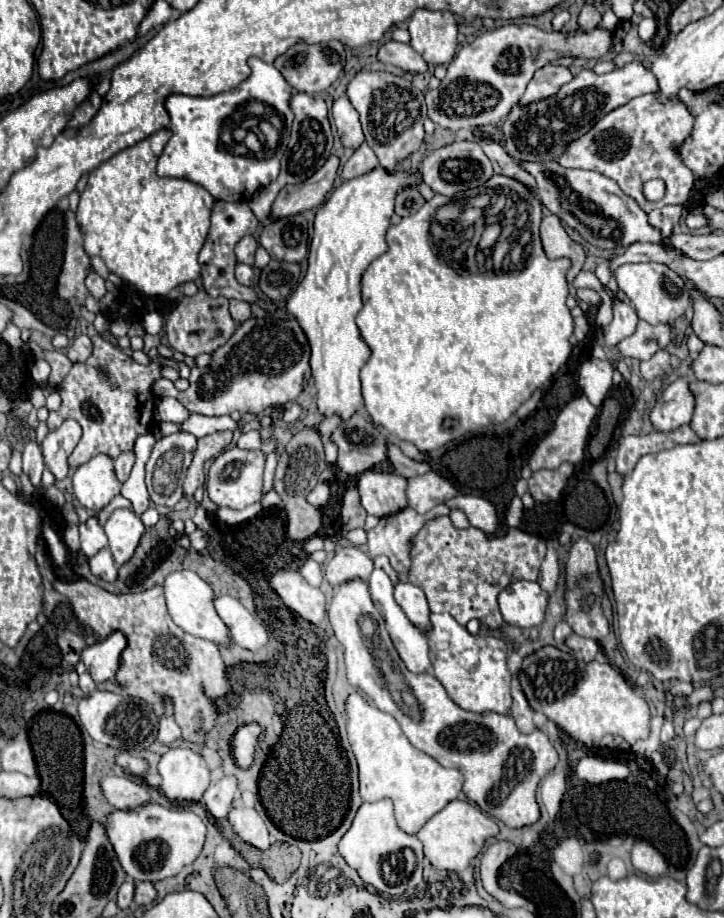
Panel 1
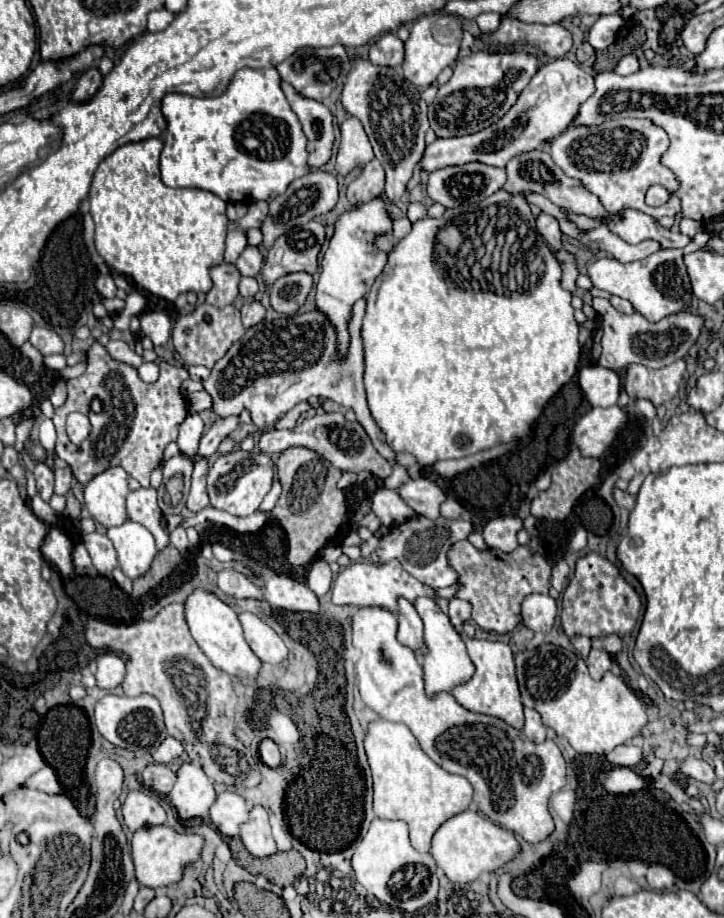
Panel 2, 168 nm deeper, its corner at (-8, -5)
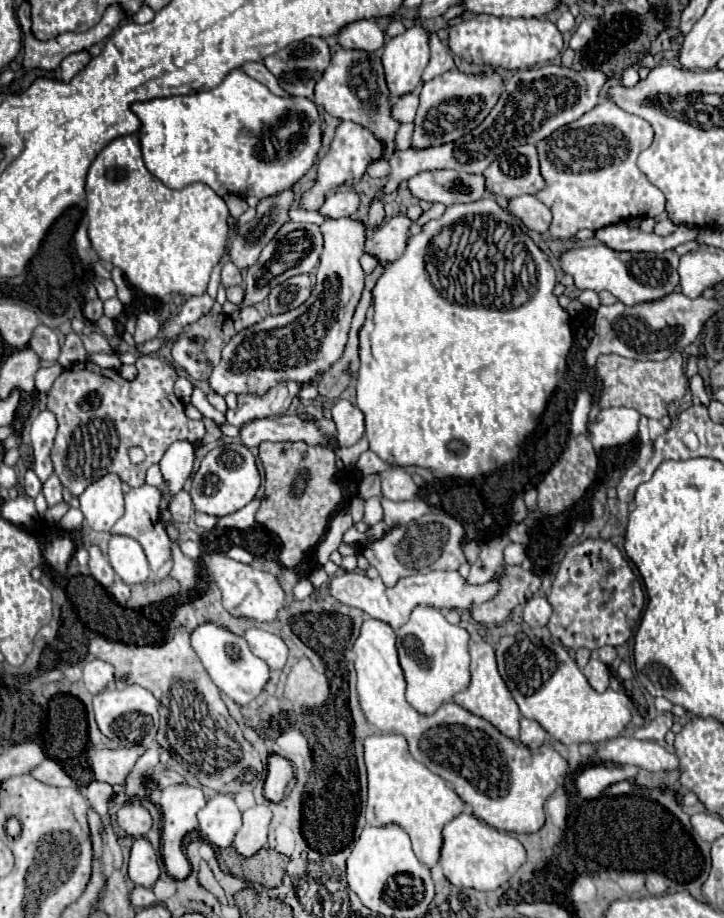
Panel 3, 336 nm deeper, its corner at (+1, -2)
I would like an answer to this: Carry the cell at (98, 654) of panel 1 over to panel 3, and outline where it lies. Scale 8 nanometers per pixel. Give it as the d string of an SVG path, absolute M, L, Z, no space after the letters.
M90 660L90 662L86 662L82 682L86 684L86 688L92 694L98 694L104 688L108 688L112 680L114 680L114 668L108 662L104 662L104 660Z

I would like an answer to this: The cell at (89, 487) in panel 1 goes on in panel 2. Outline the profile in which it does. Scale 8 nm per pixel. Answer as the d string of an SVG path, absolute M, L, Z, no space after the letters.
M111 467L85 485L85 507L93 521L101 523L105 529L123 525L123 521L127 521L127 479L129 475L121 467Z

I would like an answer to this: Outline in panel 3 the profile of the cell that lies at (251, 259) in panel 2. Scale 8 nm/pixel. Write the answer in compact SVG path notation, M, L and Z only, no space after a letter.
M226 262L222 268L222 284L234 286L234 284L242 284L242 270L234 264L234 262Z

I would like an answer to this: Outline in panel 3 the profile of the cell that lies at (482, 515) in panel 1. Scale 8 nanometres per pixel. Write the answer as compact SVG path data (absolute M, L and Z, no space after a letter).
M382 498L382 508L384 508L384 520L388 526L398 526L398 524L406 524L410 520L418 520L430 510L430 506L424 500L392 502L386 498Z

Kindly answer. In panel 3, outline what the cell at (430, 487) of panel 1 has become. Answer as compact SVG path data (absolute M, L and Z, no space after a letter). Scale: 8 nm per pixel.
M394 468L382 472L382 496L388 500L414 500L418 496L418 486L412 482L410 474L406 474L402 468Z

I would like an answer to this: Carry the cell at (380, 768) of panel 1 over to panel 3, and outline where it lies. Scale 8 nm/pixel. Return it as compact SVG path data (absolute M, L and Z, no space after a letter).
M390 732L368 736L364 740L364 762L368 768L367 824L402 826L412 840L412 848L418 860L432 868L438 862L442 846L442 826L464 810L464 802L444 778L412 758L408 752L408 742L402 734Z

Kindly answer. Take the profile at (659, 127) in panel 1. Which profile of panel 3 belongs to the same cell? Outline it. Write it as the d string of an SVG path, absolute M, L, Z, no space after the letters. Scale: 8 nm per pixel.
M602 100L596 108L592 108L572 124L558 128L554 134L550 134L550 138L538 142L536 148L540 156L540 170L546 178L546 188L538 192L538 200L544 202L554 216L550 224L550 234L560 240L570 240L582 228L598 230L602 226L618 224L636 216L656 218L664 214L666 198L662 190L658 190L638 168L638 154L652 144L652 138L654 132L646 120L620 110L608 100Z

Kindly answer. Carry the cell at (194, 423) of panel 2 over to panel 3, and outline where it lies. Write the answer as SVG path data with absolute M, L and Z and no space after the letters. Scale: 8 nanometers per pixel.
M178 440L166 450L164 458L160 460L160 470L162 470L164 482L168 484L168 492L162 496L160 508L168 506L172 496L178 490L182 490L186 478L192 472L192 464L194 464L194 446L188 440Z

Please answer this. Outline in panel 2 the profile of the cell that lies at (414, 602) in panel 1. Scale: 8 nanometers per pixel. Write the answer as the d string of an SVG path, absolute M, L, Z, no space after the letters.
M419 597L415 601L415 609L425 625L423 645L425 645L427 653L421 657L421 667L423 667L423 681L425 681L427 697L433 697L435 693L441 693L441 691L453 691L455 685L467 683L471 679L471 675L475 673L475 665L471 665L471 659L467 657L465 641L459 635L459 631L451 625L449 617L437 607L437 603L433 599Z

